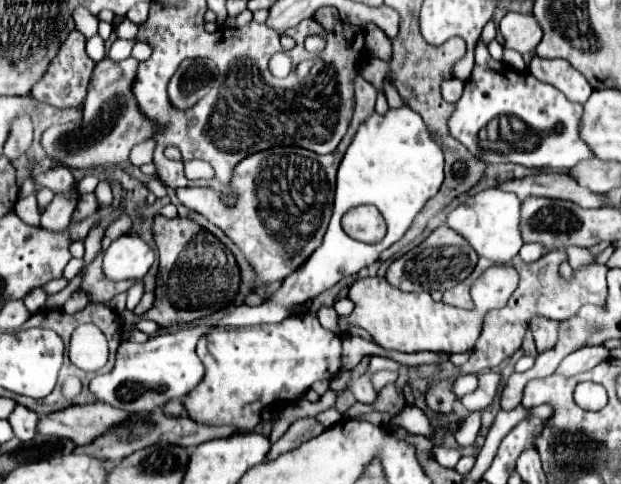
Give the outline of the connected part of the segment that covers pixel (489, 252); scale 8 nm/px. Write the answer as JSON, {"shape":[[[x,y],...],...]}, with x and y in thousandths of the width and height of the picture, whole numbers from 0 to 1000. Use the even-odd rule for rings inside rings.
{"shape":[[[802,388],[776,393],[763,405],[754,405],[747,421],[734,426],[715,455],[718,471],[728,471],[741,488],[754,496],[754,504],[767,517],[770,529],[786,533],[799,545],[821,541],[834,517],[841,512],[841,488],[837,488],[837,413],[821,401],[808,397]]]}

